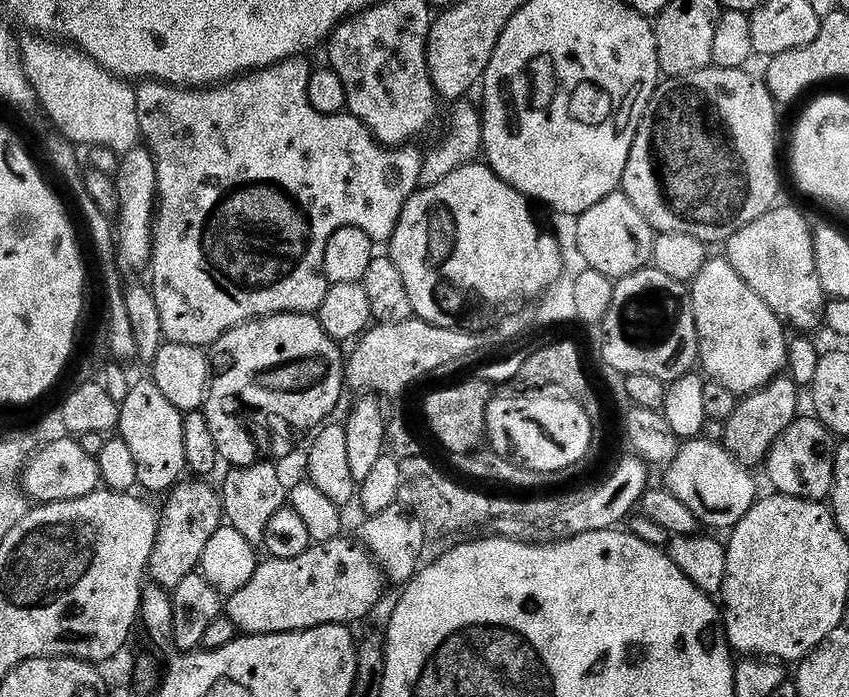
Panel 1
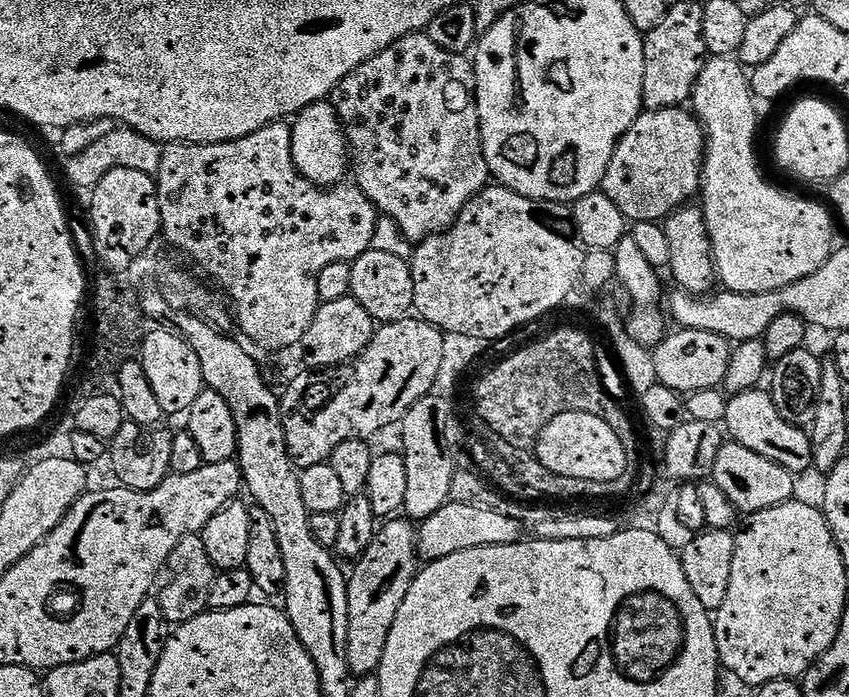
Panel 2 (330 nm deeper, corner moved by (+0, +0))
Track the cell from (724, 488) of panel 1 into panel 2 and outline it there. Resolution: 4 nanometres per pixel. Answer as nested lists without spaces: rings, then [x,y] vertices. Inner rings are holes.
[[[724,442],[718,450],[718,456],[714,459],[712,471],[710,473],[711,483],[718,486],[718,490],[722,490],[722,494],[726,494],[726,498],[730,498],[730,502],[736,507],[737,513],[751,514],[753,512],[761,512],[762,510],[770,510],[779,504],[787,504],[793,499],[796,488],[793,473],[787,472],[782,466],[778,466],[778,462],[770,462],[770,458],[762,458],[762,454],[754,454],[754,450],[746,450],[746,446],[735,442]]]

